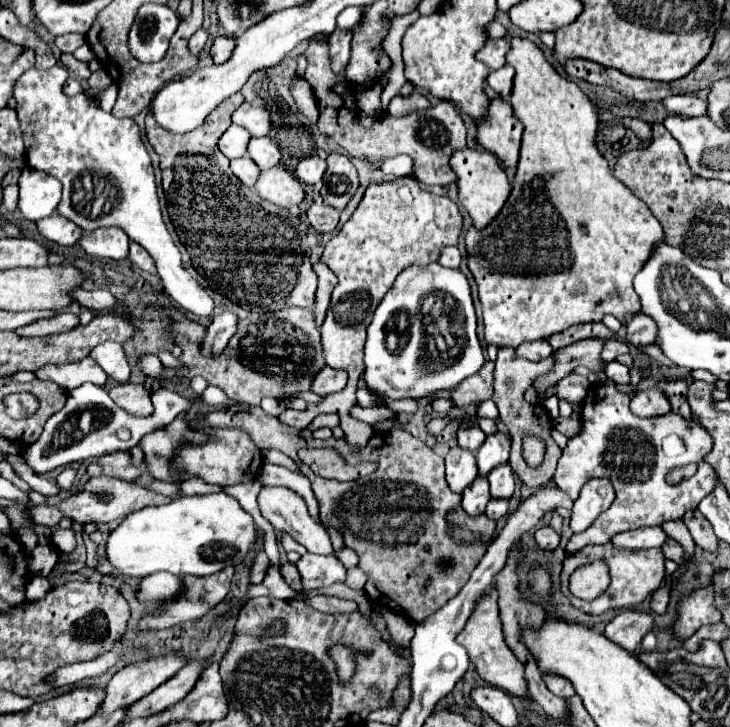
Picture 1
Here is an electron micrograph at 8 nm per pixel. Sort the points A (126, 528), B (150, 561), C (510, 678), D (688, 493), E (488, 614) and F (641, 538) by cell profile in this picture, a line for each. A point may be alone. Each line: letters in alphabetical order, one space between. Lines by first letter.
A B
C E
D
F

